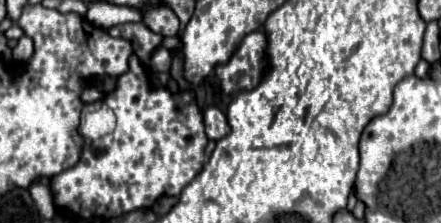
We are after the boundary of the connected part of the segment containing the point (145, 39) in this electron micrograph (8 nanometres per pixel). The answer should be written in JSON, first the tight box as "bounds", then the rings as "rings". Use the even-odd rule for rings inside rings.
{"bounds":[108,23,162,67],"rings":[[[124,23],[124,25],[114,25],[108,29],[112,37],[122,37],[134,45],[134,53],[140,57],[144,67],[150,67],[150,57],[152,51],[162,43],[162,35],[146,29],[142,23]]]}

